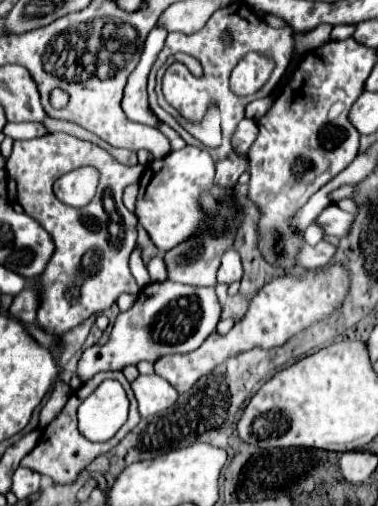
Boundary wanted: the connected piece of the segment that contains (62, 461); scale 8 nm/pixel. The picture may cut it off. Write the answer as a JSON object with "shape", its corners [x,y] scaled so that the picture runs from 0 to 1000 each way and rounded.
{"shape":[[[262,735],[257,743],[246,743],[235,755],[225,755],[209,771],[198,771],[198,775],[188,779],[188,787],[177,791],[172,806],[156,814],[156,822],[114,850],[114,858],[108,858],[98,881],[87,885],[87,893],[77,893],[77,897],[66,901],[66,909],[56,909],[56,921],[77,925],[77,929],[93,929],[93,933],[103,933],[103,937],[114,937],[114,941],[130,941],[130,945],[140,945],[151,957],[193,957],[193,949],[204,949],[204,941],[209,941],[257,901],[267,901],[267,897],[288,893],[294,885],[304,885],[304,881],[320,874],[320,866],[331,866],[336,854],[347,854],[347,850],[368,838],[362,791],[352,787],[352,791],[347,791],[347,802],[341,802],[341,830],[325,838],[325,846],[320,846],[294,870],[283,870],[278,877],[251,877],[251,874],[230,870],[225,862],[214,862],[214,854],[204,850],[204,806],[209,806],[209,798],[225,791],[225,783],[241,779],[241,775],[262,763],[262,755],[278,751],[278,747],[304,747],[304,751],[315,751],[325,763],[347,763],[347,759],[336,755],[336,747],[325,743],[325,735]]]}

